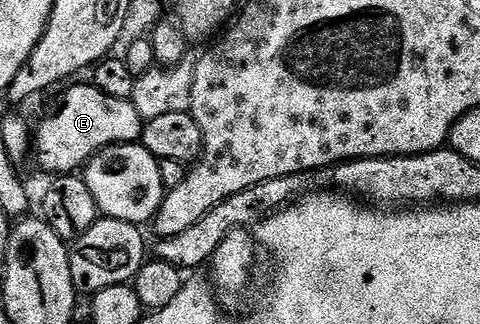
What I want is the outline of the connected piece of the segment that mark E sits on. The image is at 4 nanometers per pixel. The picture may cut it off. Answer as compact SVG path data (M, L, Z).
M72 83L59 109L40 122L33 132L33 156L50 174L75 174L88 160L110 144L133 144L142 137L145 119L130 100L109 98L94 83Z

